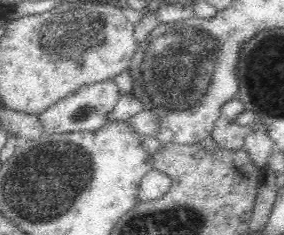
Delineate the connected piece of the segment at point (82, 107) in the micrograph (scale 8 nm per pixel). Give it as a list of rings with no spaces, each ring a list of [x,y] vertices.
[[[112,80],[94,83],[94,85],[82,85],[82,89],[74,92],[51,105],[46,111],[38,115],[44,133],[68,133],[77,131],[96,131],[107,122],[108,115],[120,97],[119,89]]]

